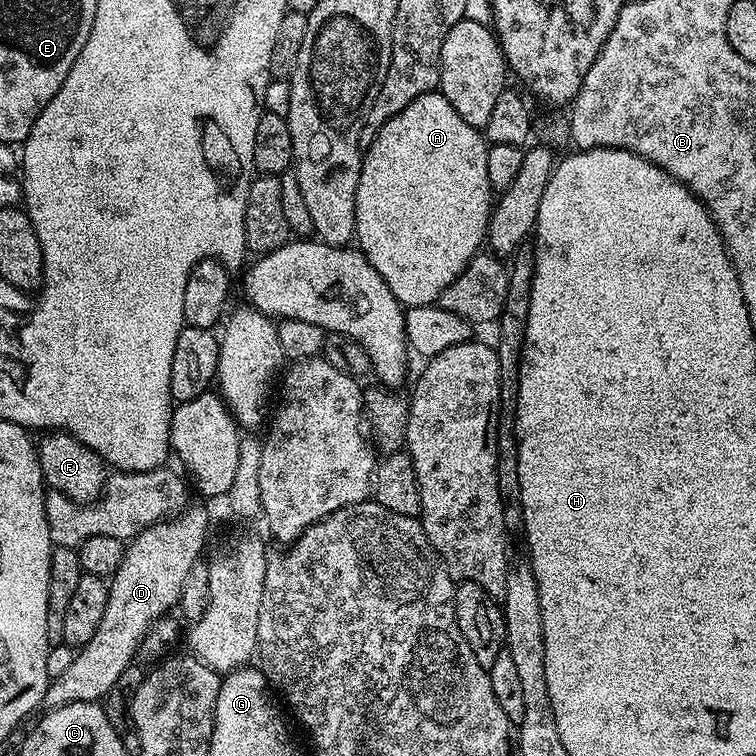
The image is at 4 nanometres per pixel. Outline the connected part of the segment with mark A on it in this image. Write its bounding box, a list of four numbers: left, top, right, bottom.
[354,90,494,308]

